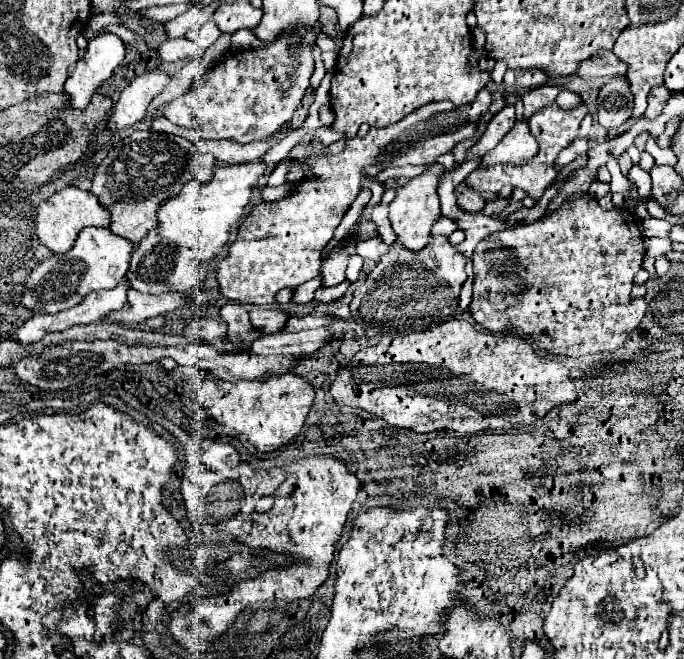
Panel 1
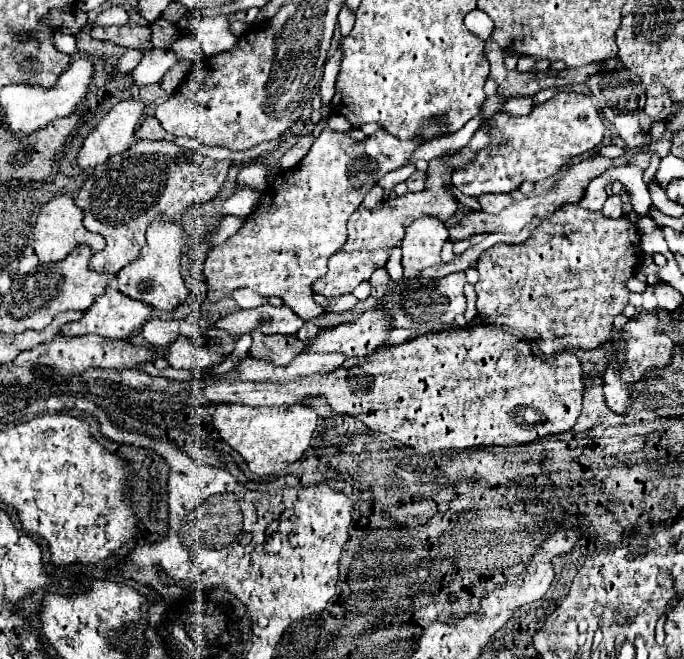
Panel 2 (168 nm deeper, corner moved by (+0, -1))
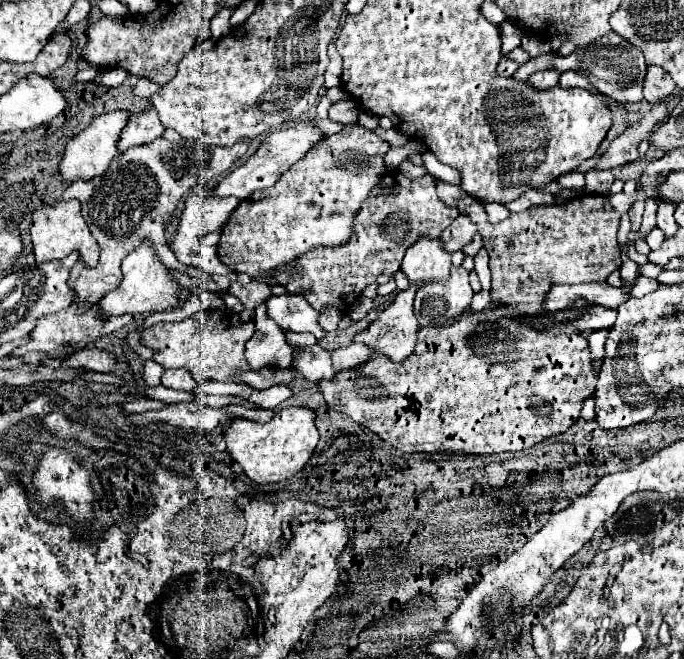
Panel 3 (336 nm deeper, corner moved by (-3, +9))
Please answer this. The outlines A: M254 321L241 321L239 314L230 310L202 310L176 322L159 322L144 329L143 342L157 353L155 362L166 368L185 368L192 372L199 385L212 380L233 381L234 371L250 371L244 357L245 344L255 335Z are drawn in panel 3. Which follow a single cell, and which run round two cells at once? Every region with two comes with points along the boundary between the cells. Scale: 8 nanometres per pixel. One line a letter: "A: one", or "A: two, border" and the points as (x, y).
A: one

